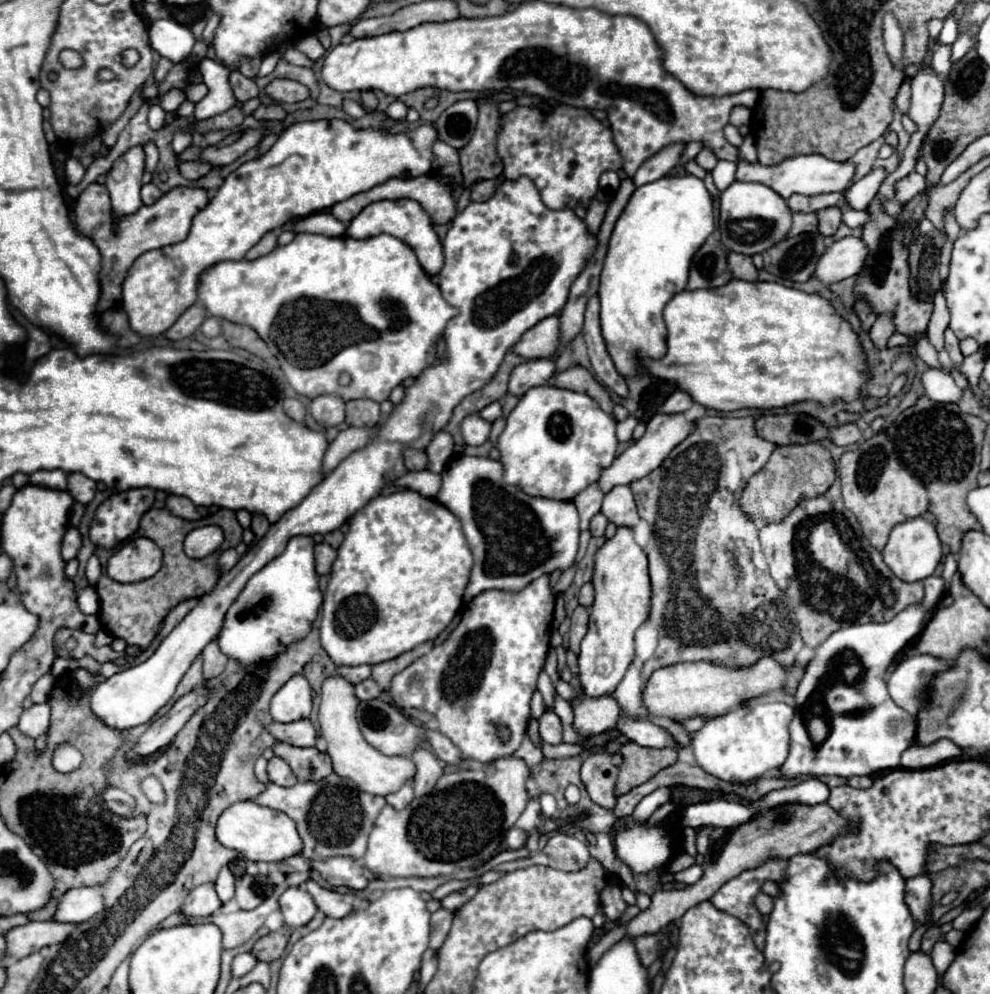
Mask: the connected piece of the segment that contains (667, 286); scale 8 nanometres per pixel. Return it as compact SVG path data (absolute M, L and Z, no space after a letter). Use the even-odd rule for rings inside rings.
M691 173L675 177L665 175L653 183L637 187L621 217L617 219L601 271L599 297L601 331L607 343L607 351L621 375L627 375L627 371L645 371L641 365L643 359L659 359L665 355L667 329L663 323L663 307L675 293L687 287L687 267L691 265L691 257L715 229L715 215L711 203L711 195L699 177Z

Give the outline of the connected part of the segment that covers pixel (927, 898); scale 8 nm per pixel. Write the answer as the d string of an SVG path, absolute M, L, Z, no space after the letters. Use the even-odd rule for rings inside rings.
M917 875L907 879L905 887L905 901L911 909L913 919L917 925L927 925L927 919L931 915L931 877L929 875Z

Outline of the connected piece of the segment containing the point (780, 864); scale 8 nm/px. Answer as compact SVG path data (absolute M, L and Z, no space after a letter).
M769 859L763 867L757 867L755 871L743 871L739 877L727 881L711 897L711 903L719 911L737 917L739 921L743 921L749 927L753 941L759 949L763 949L763 943L765 943L765 925L761 921L759 911L755 911L753 897L759 893L761 883L765 879L771 879L771 881L783 879L781 875L783 875L785 865L787 865L787 861Z

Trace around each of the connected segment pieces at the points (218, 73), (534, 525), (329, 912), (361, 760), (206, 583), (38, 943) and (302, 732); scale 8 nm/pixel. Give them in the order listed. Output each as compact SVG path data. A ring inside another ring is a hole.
M203 59L199 63L203 73L203 81L209 87L209 93L197 103L193 117L195 119L209 119L219 115L235 105L235 95L229 85L229 69L213 59Z
M458 457L451 460L449 467L443 471L441 491L437 501L443 503L463 525L463 533L473 553L473 571L471 581L465 589L465 603L469 603L475 595L487 589L503 589L503 591L521 591L533 579L543 573L553 573L555 569L569 569L575 565L577 549L579 549L579 515L573 501L555 501L545 497L529 497L519 491L519 487L503 485L503 465L500 461L489 457Z
M307 879L303 887L313 897L317 909L323 911L327 917L341 919L343 915L347 915L353 909L353 895L341 895L341 893L323 889L313 879Z
M339 675L329 677L323 683L321 705L319 705L321 735L327 741L327 753L331 755L333 769L339 777L351 779L361 791L385 797L389 793L395 793L407 779L413 779L415 763L411 763L411 757L387 757L363 739L359 725L357 725L357 719L355 719L355 711L357 711L359 701L353 695L353 689L355 687Z
M149 509L139 523L139 533L153 539L159 549L163 551L163 565L161 569L143 581L137 583L117 583L113 579L109 579L109 575L105 573L107 567L107 559L111 555L109 549L97 549L103 573L99 577L99 581L95 583L95 591L101 599L101 609L99 609L99 621L101 625L107 629L107 633L111 633L113 637L121 637L125 639L129 645L139 645L141 649L147 649L151 645L151 641L157 635L159 623L165 619L165 615L181 601L191 599L191 597L201 597L207 591L211 591L219 579L219 571L217 571L217 557L221 551L229 549L229 547L237 547L241 543L241 535L243 535L243 527L237 523L235 513L229 509L219 509L217 513L211 515L211 521L187 521L187 519L179 519L175 515L171 515L167 509ZM201 525L217 525L223 529L225 533L225 541L223 545L217 549L217 553L211 553L203 559L189 559L183 553L183 541L187 537L189 531L193 531L195 527Z
M29 921L27 925L13 927L5 933L7 941L7 959L23 959L41 947L49 947L55 943L63 943L75 925L71 923L55 923L55 921Z
M301 719L301 721L291 721L291 723L277 723L271 721L265 727L277 741L281 743L289 743L295 747L313 747L315 745L315 729L313 723L309 719Z

